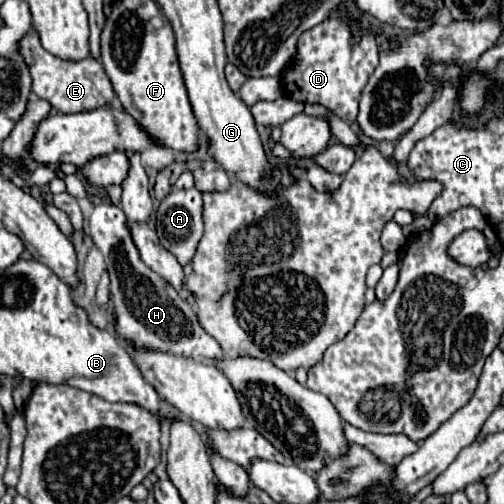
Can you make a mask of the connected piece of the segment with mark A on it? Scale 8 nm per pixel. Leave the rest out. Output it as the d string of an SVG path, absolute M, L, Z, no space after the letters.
M195 188L189 190L173 190L167 198L163 198L159 210L157 210L157 234L159 242L167 252L171 252L181 266L189 264L195 248L203 236L203 220L201 220L201 192Z

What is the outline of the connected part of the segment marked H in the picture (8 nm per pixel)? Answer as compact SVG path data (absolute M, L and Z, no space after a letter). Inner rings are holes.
M97 204L89 216L89 234L95 246L105 256L105 264L111 276L111 294L115 308L115 332L131 340L135 346L153 348L163 352L173 352L177 356L187 358L203 358L203 360L223 360L225 354L215 338L211 338L197 322L195 310L187 300L167 284L159 274L143 264L139 252L131 240L127 228L125 212L111 204Z

